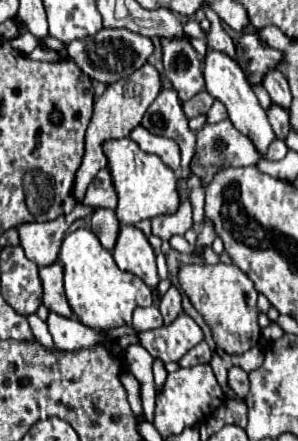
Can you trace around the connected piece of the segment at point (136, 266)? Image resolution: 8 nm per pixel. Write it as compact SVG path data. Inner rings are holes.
M123 225L117 245L113 249L115 263L121 271L129 271L145 281L147 287L155 289L159 285L155 253L147 237L133 225Z

